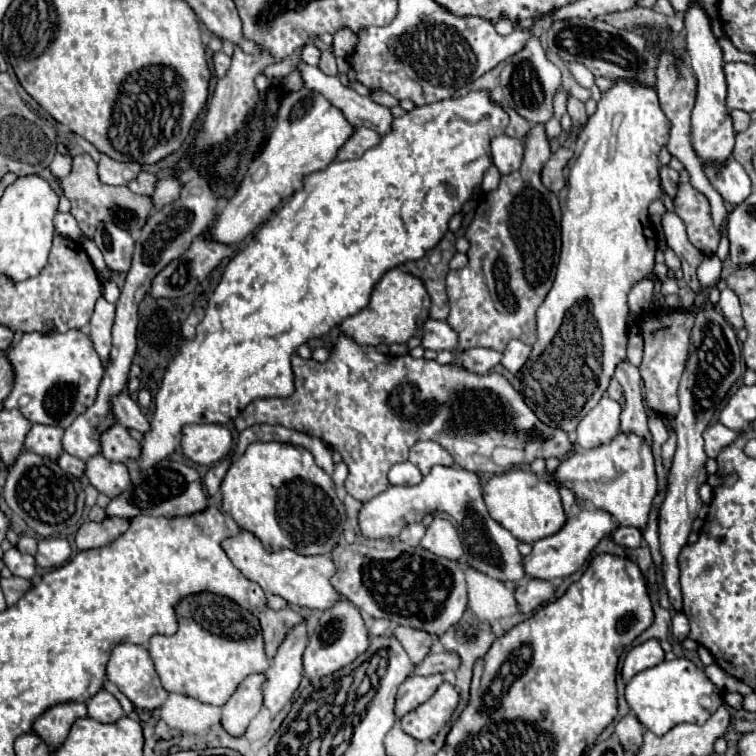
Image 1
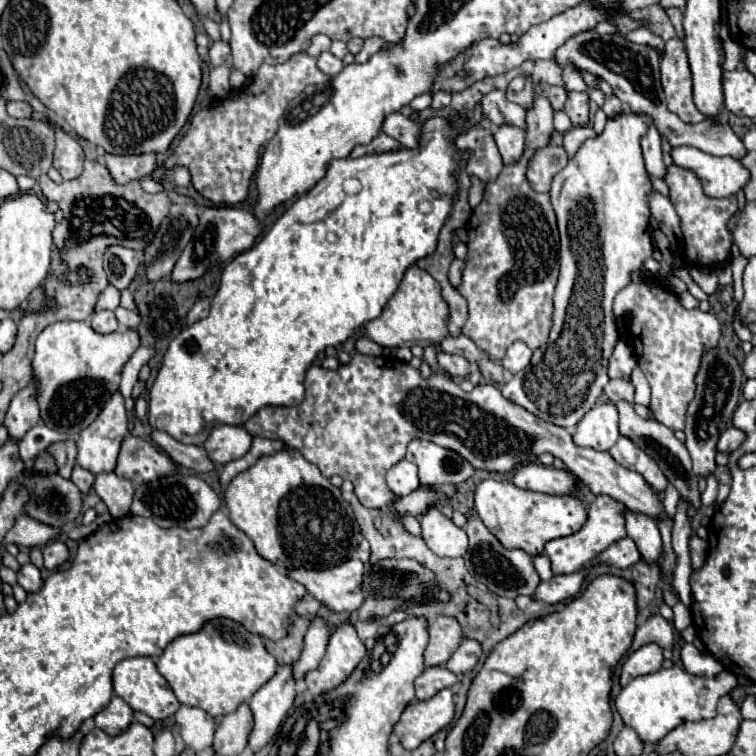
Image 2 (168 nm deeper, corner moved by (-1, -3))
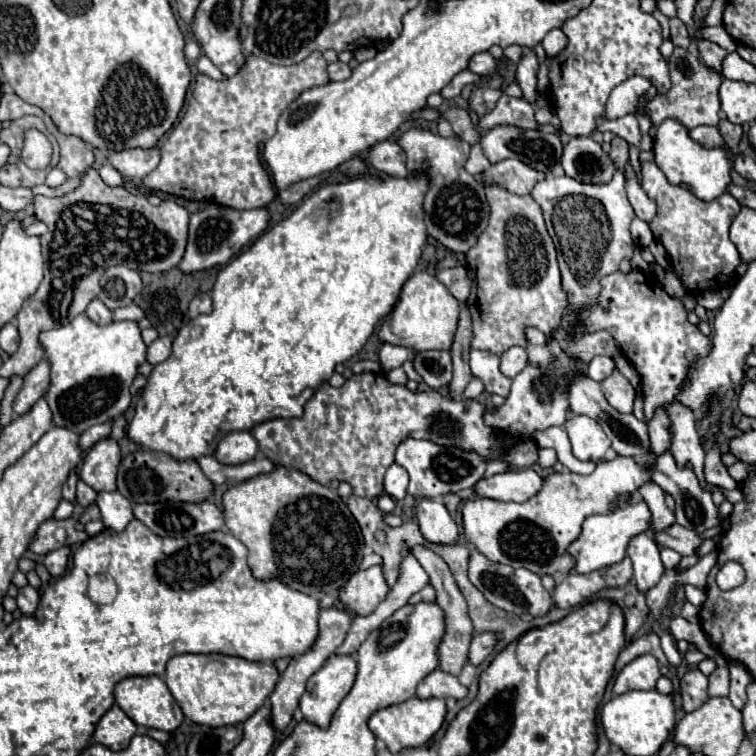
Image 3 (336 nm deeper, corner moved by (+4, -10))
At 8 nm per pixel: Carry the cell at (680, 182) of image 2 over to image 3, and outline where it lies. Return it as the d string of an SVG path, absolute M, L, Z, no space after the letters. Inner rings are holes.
M642 162L642 188L658 204L658 216L650 228L654 238L664 244L682 284L692 292L724 288L740 264L738 250L728 238L730 224L740 212L738 200L726 192L712 202L702 202L690 190L670 184L654 162Z

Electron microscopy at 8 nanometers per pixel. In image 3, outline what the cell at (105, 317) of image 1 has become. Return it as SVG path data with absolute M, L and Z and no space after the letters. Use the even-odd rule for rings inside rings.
M92 300L92 304L86 308L86 316L100 326L106 326L112 322L112 312L100 300Z

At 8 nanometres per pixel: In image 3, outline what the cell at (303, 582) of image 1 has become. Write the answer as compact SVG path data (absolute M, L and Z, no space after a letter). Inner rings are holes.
M372 566L368 570L358 570L350 576L350 580L340 588L338 600L344 610L352 614L370 614L388 592L388 584L382 576L380 566Z

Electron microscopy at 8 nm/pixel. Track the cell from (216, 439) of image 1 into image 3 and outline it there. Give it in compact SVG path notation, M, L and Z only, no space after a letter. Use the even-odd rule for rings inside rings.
M230 432L218 442L214 450L214 458L222 464L244 464L250 462L256 456L256 452L258 452L258 444L252 434Z

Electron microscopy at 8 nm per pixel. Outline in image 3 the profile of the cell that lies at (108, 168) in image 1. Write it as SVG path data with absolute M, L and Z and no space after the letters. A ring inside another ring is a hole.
M132 148L132 150L124 150L124 152L112 152L108 156L108 162L128 180L142 180L146 174L150 174L158 162L160 162L160 150L150 148L150 150L142 150L142 148Z

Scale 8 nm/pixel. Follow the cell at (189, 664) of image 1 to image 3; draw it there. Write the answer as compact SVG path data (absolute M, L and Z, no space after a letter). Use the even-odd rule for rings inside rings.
M178 654L166 664L164 682L184 716L196 724L230 726L252 716L276 686L278 670L268 662L252 662L226 654Z

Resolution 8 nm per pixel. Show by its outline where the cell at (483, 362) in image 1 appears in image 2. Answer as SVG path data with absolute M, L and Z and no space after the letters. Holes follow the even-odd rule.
M439 351L437 353L437 363L451 377L467 377L471 373L471 363L461 355L451 355L451 353L441 353Z

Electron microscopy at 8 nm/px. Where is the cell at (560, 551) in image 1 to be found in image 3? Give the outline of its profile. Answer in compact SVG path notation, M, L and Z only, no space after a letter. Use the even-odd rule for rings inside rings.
M644 502L638 504L624 504L622 508L614 508L608 514L596 514L584 520L582 534L568 546L568 554L574 558L574 572L588 574L592 570L616 564L624 558L628 540L640 532L646 532L650 520L650 510Z

